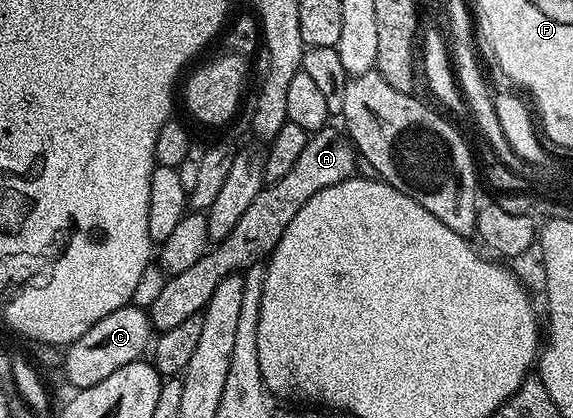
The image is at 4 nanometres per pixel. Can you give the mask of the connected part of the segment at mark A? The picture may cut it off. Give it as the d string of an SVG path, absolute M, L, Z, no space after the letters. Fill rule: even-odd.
M328 127L310 134L293 168L286 175L281 175L281 179L264 184L257 199L249 203L245 215L241 215L237 227L229 231L227 238L208 248L203 257L193 263L193 267L166 278L167 282L156 291L155 298L149 304L152 330L164 333L169 331L169 327L177 327L177 323L185 323L185 319L200 316L209 303L209 295L217 291L217 283L221 283L221 279L270 258L281 235L285 235L285 227L293 221L293 215L297 215L297 211L301 211L301 207L305 207L317 191L325 191L325 187L333 187L333 183L356 176L357 150L340 130L339 133L334 127Z

